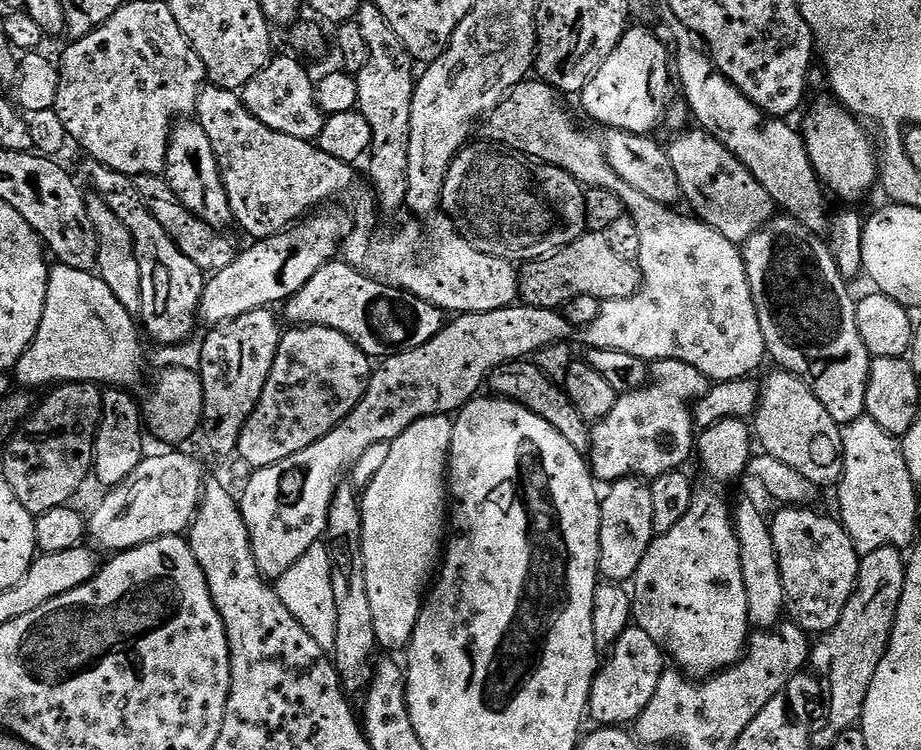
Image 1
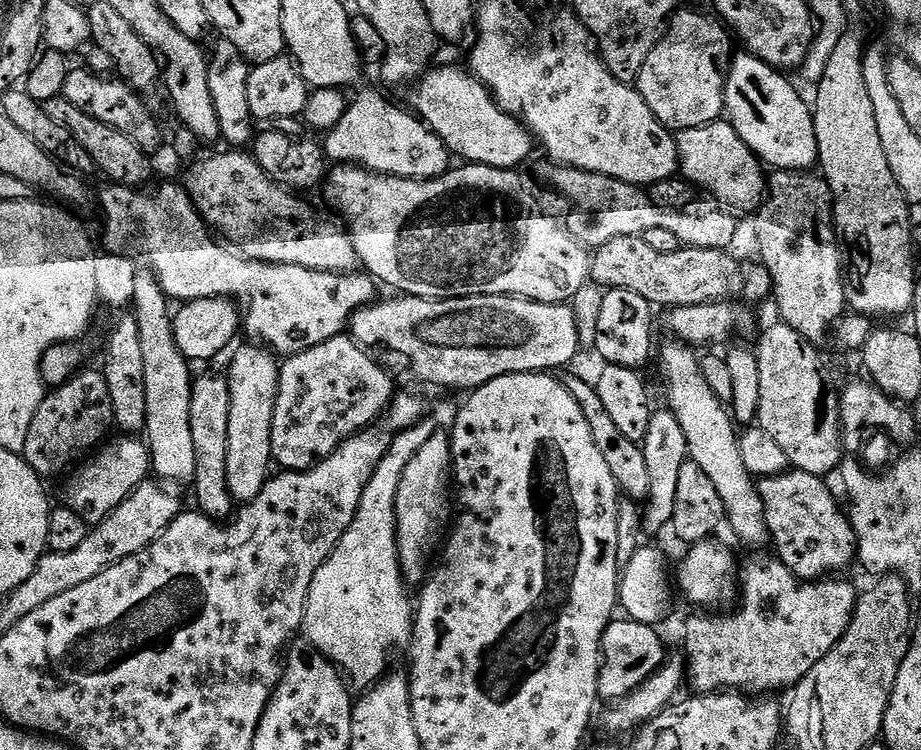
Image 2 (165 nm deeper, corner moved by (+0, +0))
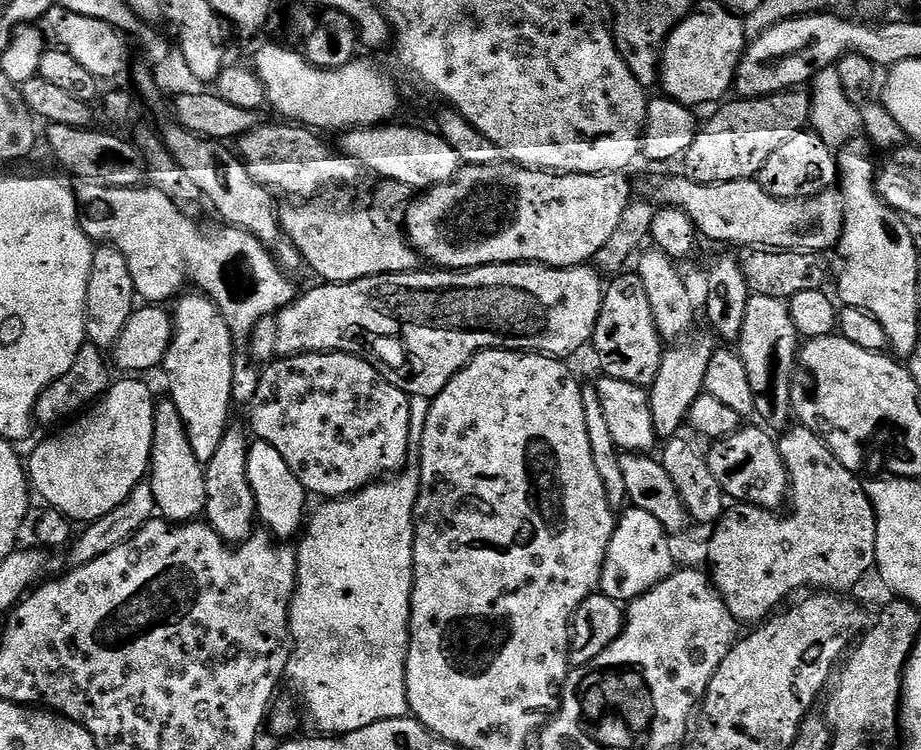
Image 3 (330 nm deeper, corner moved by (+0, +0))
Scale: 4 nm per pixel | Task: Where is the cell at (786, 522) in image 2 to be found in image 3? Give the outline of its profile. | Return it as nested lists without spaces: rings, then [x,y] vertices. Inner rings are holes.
[[[742,426],[734,434],[715,441],[706,452],[708,469],[714,474],[714,482],[724,491],[725,497],[736,502],[753,504],[769,510],[779,509],[789,499],[788,468],[780,457],[779,443],[765,430]]]

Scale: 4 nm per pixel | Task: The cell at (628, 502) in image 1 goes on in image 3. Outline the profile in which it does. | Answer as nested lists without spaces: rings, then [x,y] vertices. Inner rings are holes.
[[[708,338],[691,340],[679,341],[661,355],[658,374],[648,388],[648,401],[656,435],[664,440],[675,437],[679,433],[677,431],[687,421],[693,402],[703,393],[706,369],[714,351],[714,343],[712,344]]]

